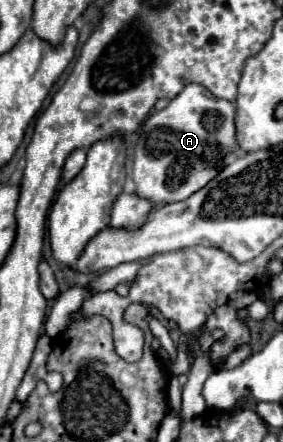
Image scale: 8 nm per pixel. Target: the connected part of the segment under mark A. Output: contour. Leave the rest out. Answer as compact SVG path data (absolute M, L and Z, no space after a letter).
M187 84L183 92L169 102L161 112L153 112L145 124L141 126L141 138L135 144L133 156L133 182L135 194L149 198L155 206L173 200L185 200L193 192L201 190L211 178L215 178L221 170L221 162L227 154L235 152L235 126L233 126L235 106L229 100L221 100L213 96L201 84Z

